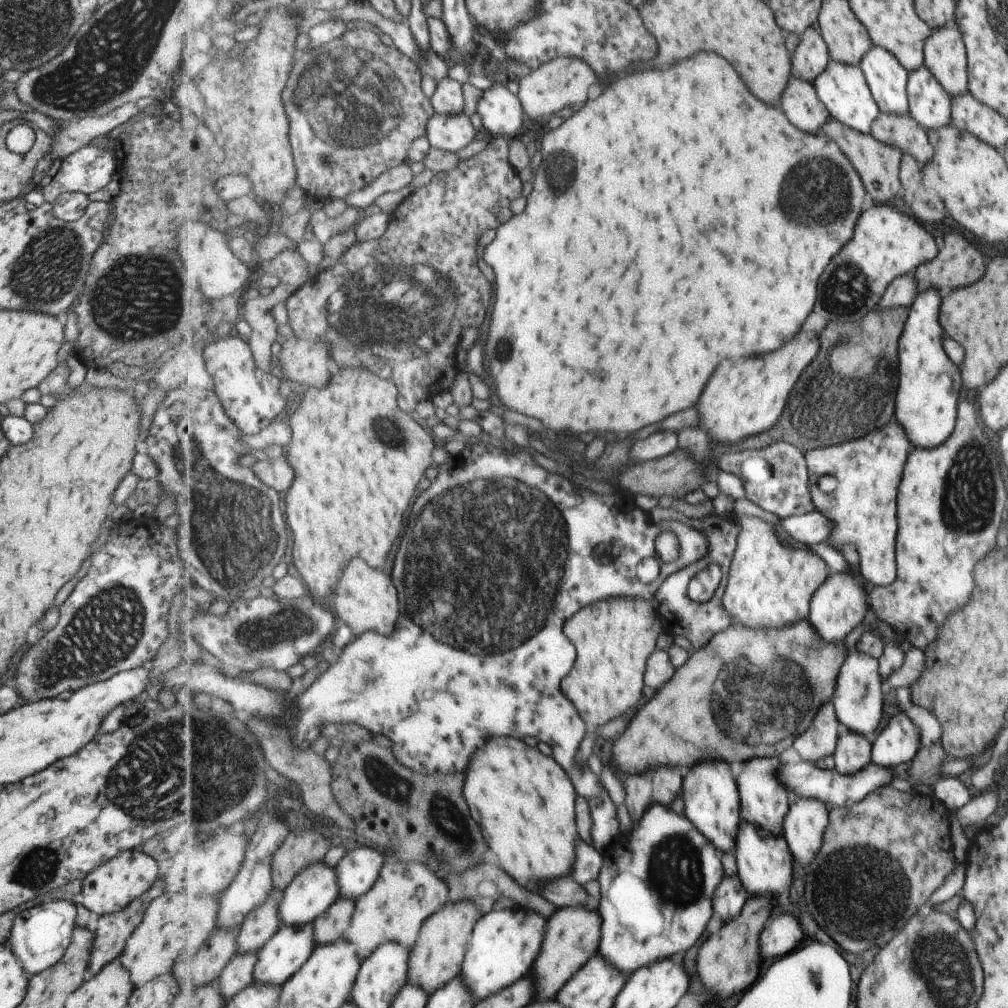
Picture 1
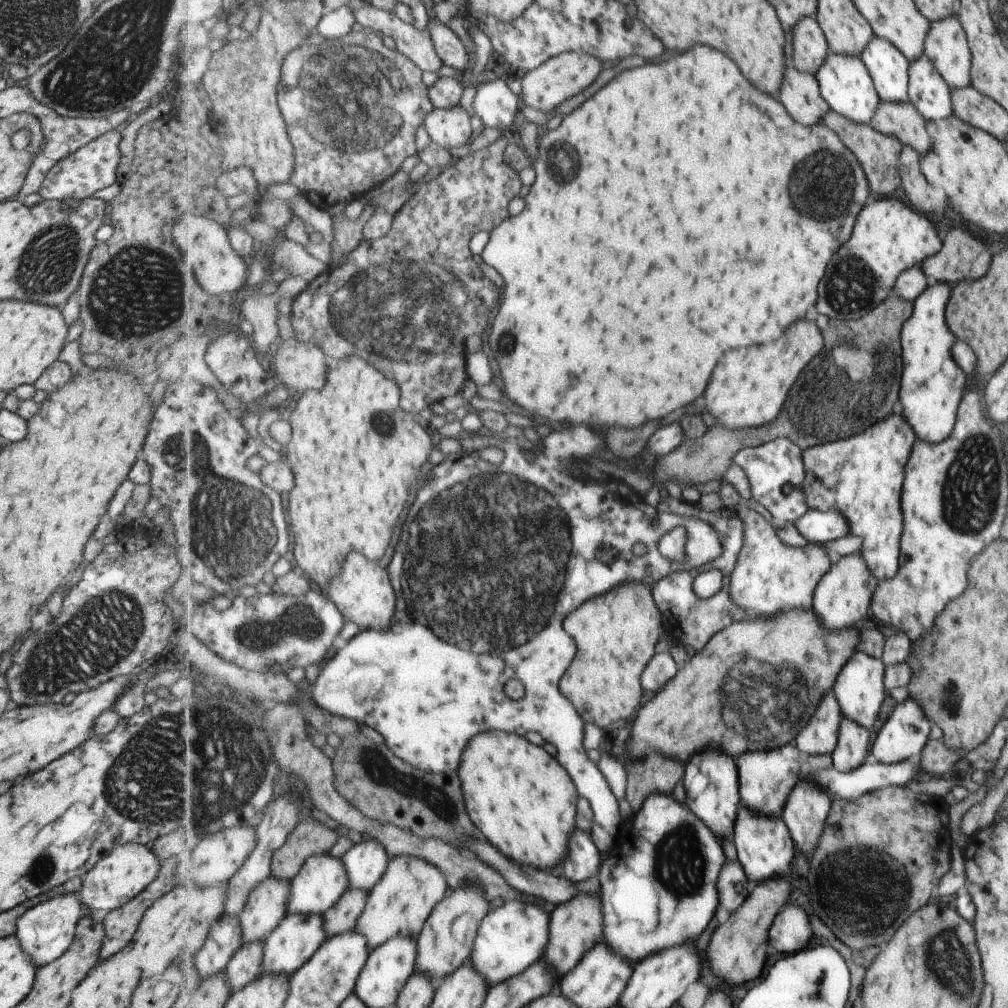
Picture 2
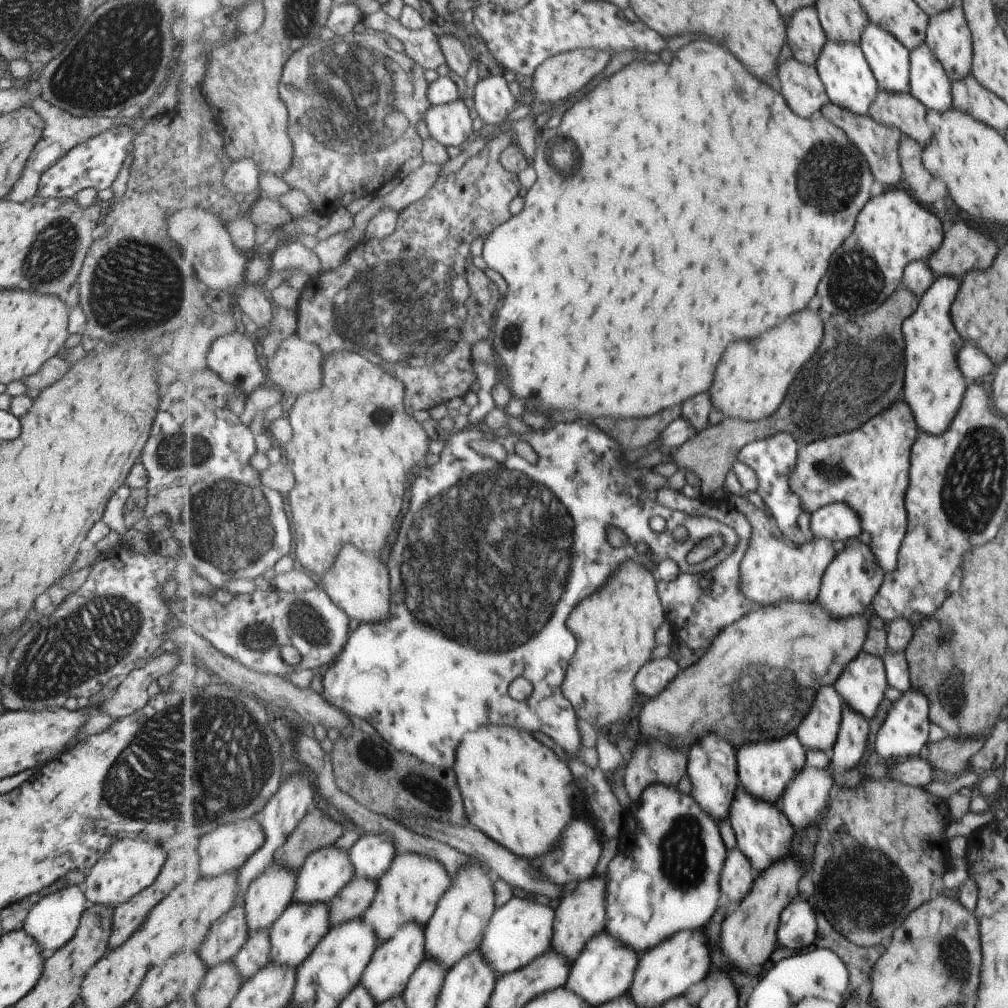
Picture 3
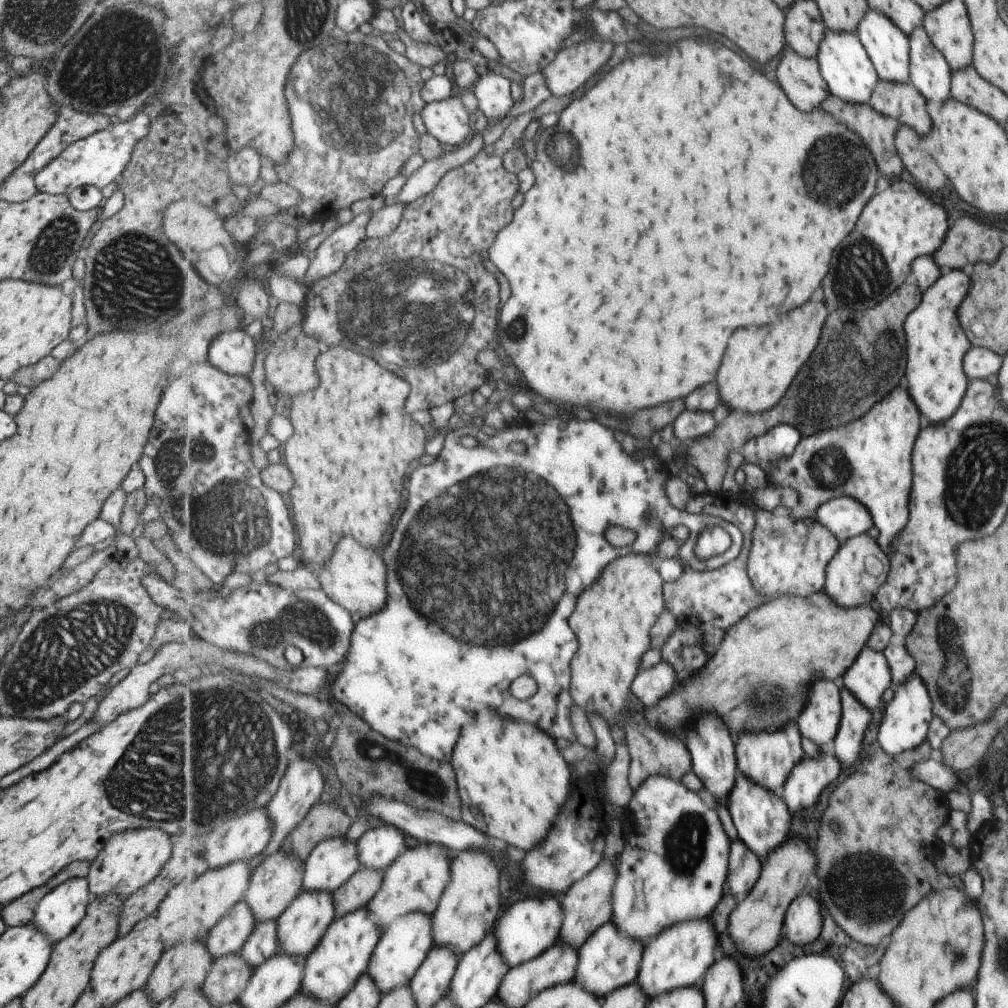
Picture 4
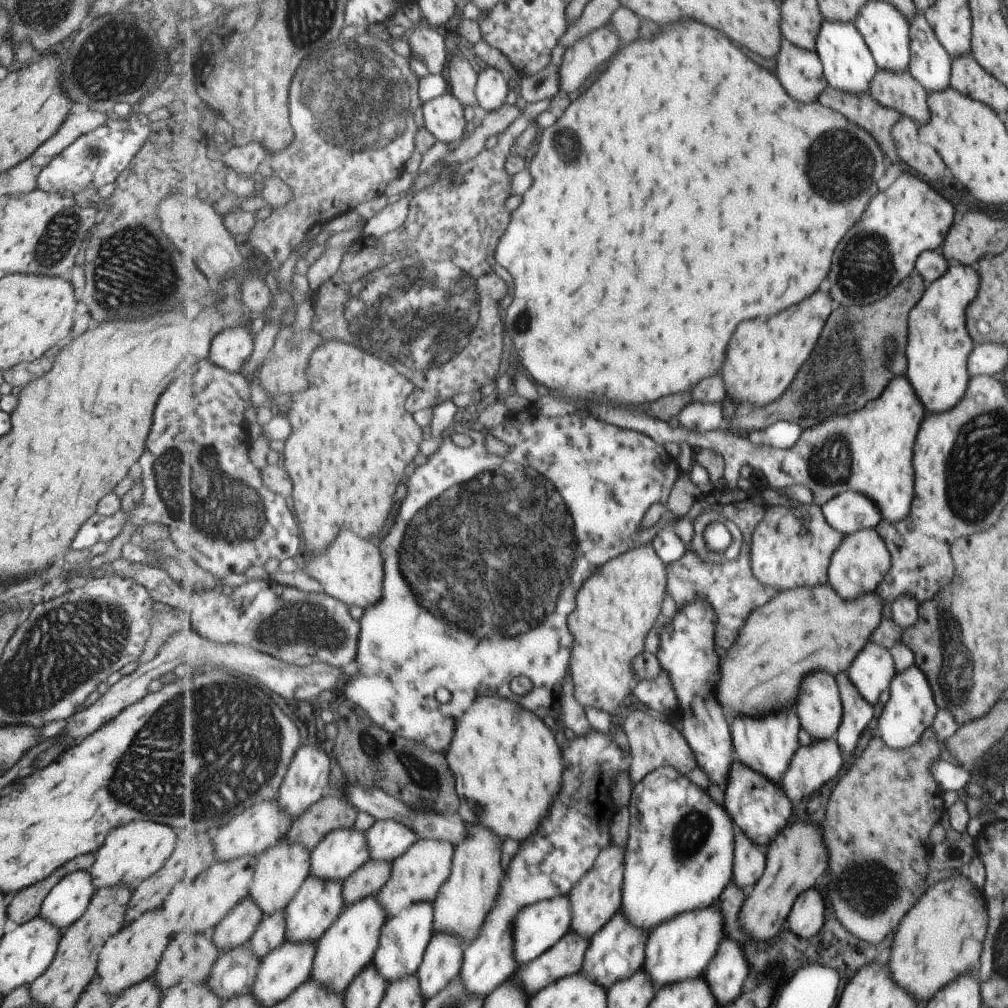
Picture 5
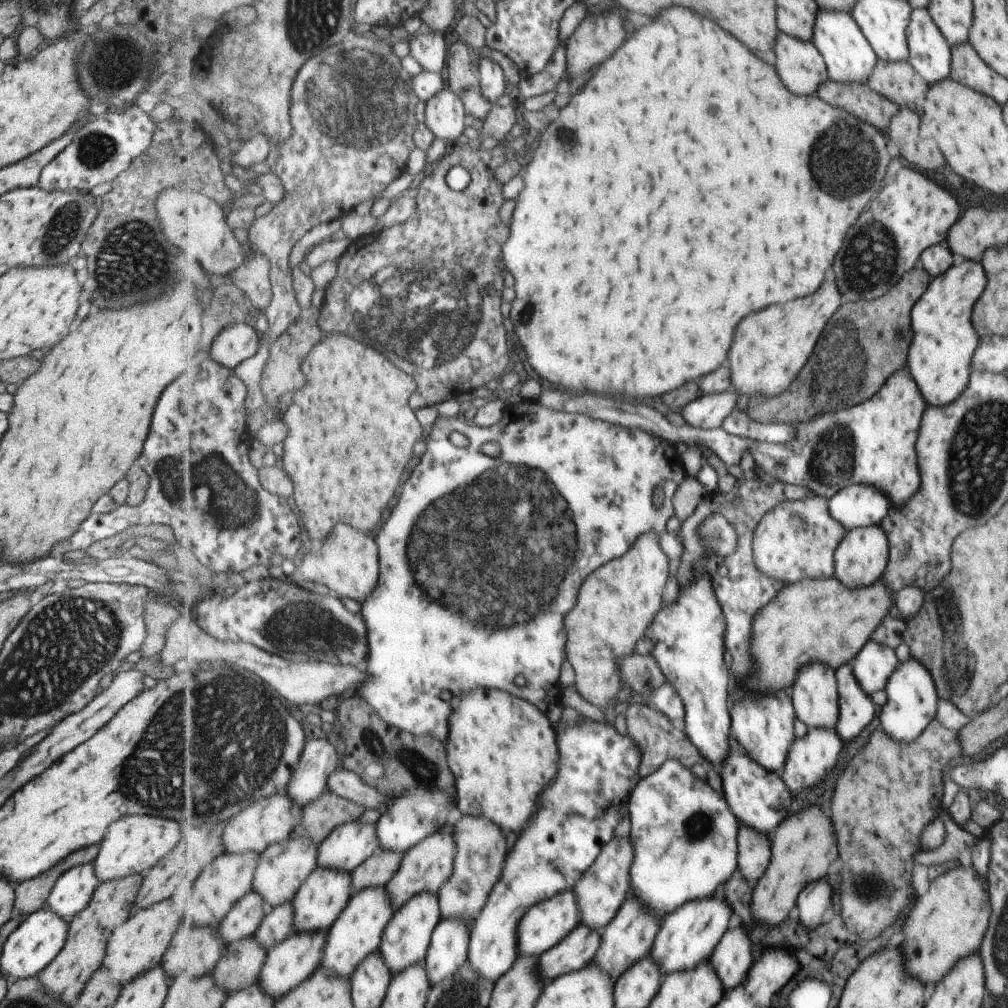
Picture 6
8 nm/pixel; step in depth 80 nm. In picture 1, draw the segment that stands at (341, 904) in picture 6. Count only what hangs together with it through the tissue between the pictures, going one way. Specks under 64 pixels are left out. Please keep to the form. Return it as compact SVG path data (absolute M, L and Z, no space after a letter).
M314 922L281 926L279 932L258 952L254 982L283 986L293 975L297 975L302 970L303 965L311 958L315 950L317 950L317 944Z

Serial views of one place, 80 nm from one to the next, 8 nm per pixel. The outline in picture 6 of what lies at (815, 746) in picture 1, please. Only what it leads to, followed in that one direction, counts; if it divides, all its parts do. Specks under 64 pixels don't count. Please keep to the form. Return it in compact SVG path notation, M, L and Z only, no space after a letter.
M827 663L806 664L791 692L799 719L808 728L835 728L841 712L837 672Z

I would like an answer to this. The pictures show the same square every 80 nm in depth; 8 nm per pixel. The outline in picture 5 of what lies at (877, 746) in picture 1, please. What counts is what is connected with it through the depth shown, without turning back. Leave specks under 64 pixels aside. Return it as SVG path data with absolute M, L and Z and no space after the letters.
M914 664L904 671L896 671L890 680L889 697L883 705L877 720L879 736L888 747L892 749L907 748L910 744L917 743L921 733L930 726L937 710L931 684Z

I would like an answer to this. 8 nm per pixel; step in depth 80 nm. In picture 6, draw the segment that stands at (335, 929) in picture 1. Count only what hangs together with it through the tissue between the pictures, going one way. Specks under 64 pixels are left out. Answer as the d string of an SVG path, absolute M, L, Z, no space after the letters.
M379 850L361 867L352 871L355 892L371 887L387 886L402 865L406 852Z

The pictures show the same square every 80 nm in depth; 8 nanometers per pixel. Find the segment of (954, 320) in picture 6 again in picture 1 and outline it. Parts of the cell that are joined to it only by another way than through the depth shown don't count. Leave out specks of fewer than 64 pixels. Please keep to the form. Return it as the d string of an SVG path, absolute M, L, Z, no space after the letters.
M937 290L916 295L909 306L905 327L899 338L899 383L895 394L895 422L903 428L912 448L937 448L947 441L955 422L955 402L959 398L959 370L942 347L943 329L938 315L941 298Z

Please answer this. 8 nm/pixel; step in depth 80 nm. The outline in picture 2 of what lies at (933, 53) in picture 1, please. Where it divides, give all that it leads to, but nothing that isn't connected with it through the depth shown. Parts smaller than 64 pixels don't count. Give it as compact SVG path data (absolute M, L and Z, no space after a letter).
M958 16L930 22L925 50L951 91L970 84L970 52Z

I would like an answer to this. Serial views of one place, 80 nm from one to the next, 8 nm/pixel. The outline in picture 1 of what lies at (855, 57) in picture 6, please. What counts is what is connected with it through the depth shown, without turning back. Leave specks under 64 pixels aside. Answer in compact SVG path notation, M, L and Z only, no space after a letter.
M831 59L828 68L818 77L814 85L817 86L819 99L830 110L832 117L856 132L870 133L871 124L878 117L880 110L871 97L858 65L847 65Z

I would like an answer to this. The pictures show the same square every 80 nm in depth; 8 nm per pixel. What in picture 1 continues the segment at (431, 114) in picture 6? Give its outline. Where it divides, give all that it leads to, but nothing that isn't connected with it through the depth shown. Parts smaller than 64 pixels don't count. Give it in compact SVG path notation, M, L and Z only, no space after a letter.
M436 112L431 117L426 135L433 147L454 153L471 144L480 133L473 128L467 114L446 115Z

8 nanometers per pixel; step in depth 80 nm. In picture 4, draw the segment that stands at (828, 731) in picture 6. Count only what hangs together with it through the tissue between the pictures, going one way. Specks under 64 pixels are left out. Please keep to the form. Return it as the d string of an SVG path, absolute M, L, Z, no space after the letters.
M822 751L818 757L805 756L791 771L790 778L781 789L780 795L793 812L801 808L811 812L819 800L819 794L829 784L837 782L837 774L841 776L842 762L833 752Z

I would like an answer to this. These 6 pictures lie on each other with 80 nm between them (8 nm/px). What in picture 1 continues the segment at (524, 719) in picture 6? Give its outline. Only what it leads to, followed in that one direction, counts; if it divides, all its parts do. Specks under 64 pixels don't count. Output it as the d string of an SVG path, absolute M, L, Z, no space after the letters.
M489 738L483 744L469 766L464 795L470 805L471 814L481 824L483 836L487 836L489 846L499 856L503 868L529 890L535 890L539 882L547 878L567 876L575 862L575 848L579 840L577 824L575 824L575 802L578 791L573 786L569 774L557 764L553 756L545 756L539 748L527 746L517 738Z

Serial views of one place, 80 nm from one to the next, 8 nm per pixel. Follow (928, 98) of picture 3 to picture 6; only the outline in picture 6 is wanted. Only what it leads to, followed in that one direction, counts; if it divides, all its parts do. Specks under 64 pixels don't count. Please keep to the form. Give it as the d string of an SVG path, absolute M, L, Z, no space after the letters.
M921 7L911 11L911 40L906 40L906 44L911 44L911 60L907 62L929 86L949 76L952 57L950 45L947 44L946 37L942 35L926 8Z

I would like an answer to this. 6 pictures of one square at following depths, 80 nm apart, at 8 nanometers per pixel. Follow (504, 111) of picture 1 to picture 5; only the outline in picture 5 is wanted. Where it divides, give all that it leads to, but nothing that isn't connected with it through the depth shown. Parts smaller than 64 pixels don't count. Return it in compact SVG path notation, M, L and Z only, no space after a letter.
M487 66L478 76L476 93L480 106L488 112L506 105L509 90L514 86L498 68Z

